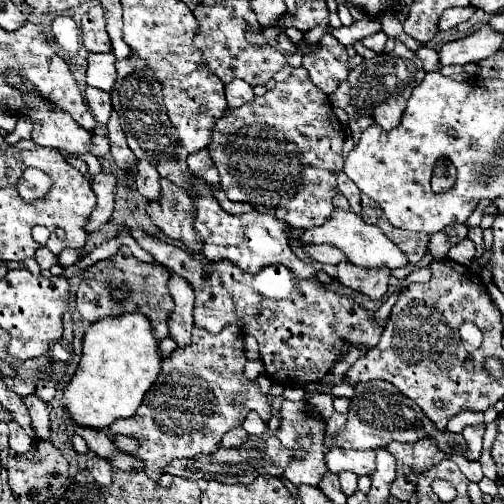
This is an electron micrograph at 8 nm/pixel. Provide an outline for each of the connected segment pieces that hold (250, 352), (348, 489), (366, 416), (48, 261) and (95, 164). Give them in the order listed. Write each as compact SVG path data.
M248 335L244 337L244 350L248 361L256 360L259 358L258 343L254 337Z
M343 472L343 474L339 476L339 480L341 480L341 488L343 488L343 492L345 492L347 496L351 496L351 494L357 492L357 476L353 476L353 474L349 474L349 472Z
M369 380L365 384L355 386L355 396L351 398L347 424L335 436L323 434L323 446L325 448L355 448L355 450L373 448L373 450L377 450L377 448L387 446L391 440L417 442L425 436L435 438L437 446L441 446L441 450L445 450L447 454L463 454L465 452L465 442L459 434L453 434L453 432L441 434L439 430L435 430L433 422L429 422L425 418L423 410L415 402L405 398L393 384L389 384L385 380Z
M41 247L35 253L35 259L41 270L50 270L53 265L57 264L58 256L54 255L46 247Z
M60 150L60 152L64 158L76 157L83 159L88 165L89 174L91 176L97 175L102 171L99 160L97 159L97 157L93 156L92 154L71 154L66 150Z

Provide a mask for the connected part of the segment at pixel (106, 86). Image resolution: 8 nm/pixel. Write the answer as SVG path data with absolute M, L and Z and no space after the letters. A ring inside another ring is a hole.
M89 54L89 68L87 68L87 84L99 88L103 92L111 92L117 80L115 70L115 56L109 54Z

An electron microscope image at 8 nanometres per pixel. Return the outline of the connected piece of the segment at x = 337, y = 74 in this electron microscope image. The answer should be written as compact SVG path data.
M331 34L323 36L319 46L321 48L317 54L303 56L302 66L309 72L309 78L317 88L331 94L331 90L337 90L341 80L345 80L349 74L349 56L345 46Z

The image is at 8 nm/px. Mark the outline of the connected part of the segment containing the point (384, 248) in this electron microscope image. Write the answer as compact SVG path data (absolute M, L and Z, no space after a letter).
M335 210L333 216L329 218L329 222L325 222L325 226L305 230L299 236L299 242L303 246L307 246L307 244L333 244L333 246L341 248L347 254L347 258L357 266L369 266L369 268L381 268L381 266L405 268L407 266L407 256L377 226L369 226L363 222L361 216L357 216L353 212L345 212L345 210Z

